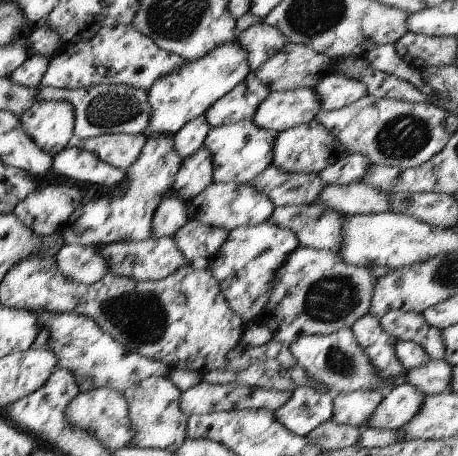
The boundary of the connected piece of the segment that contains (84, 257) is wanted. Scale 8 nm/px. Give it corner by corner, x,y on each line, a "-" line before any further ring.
64,245
56,252
55,263
62,276
77,283
92,285
109,269
100,254
102,246

